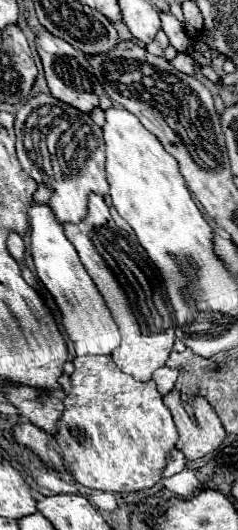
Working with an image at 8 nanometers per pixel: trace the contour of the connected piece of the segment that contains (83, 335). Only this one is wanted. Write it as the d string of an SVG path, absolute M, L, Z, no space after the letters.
M31 204L29 224L31 224L31 256L35 262L37 278L49 290L61 312L63 318L61 322L65 326L69 340L73 342L75 356L111 354L121 344L117 324L113 322L113 316L103 296L95 288L91 276L83 268L73 244L63 234L63 226L55 220L47 204Z

